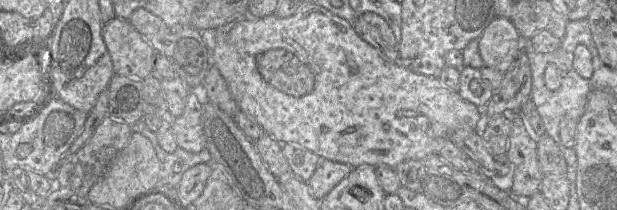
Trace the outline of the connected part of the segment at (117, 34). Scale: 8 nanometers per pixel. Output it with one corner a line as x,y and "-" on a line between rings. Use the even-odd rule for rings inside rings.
115,17
106,22
103,40
115,75
141,79
152,76
157,53
128,20

